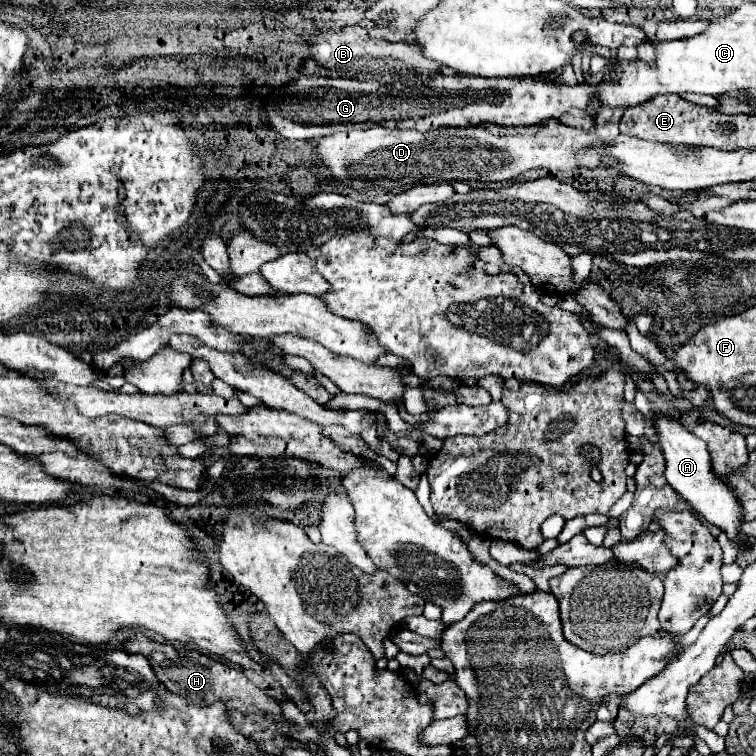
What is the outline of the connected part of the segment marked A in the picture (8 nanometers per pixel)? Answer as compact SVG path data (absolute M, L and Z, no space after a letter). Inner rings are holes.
M657 414L655 428L657 428L661 448L663 448L663 456L667 460L665 476L667 476L667 482L673 486L673 490L683 500L687 500L693 506L693 510L699 516L703 516L709 524L721 528L727 534L727 538L737 544L737 548L745 548L747 536L741 536L743 508L735 496L733 486L723 482L719 476L715 476L713 466L709 464L707 444L703 440L699 440L695 434L691 434L689 430L685 430L683 424L667 418L665 414Z

